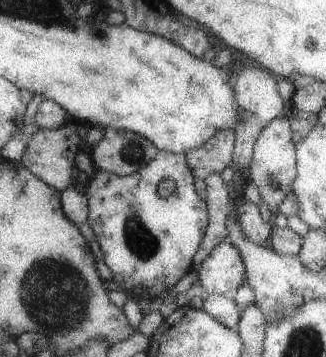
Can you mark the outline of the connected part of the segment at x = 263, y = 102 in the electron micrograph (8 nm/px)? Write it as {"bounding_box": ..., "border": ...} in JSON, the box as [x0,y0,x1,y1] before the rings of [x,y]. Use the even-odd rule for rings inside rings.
{"bounding_box":[234,67,284,173],"border":[[[245,67],[239,73],[235,73],[235,99],[237,100],[238,111],[241,113],[241,122],[235,127],[237,141],[234,149],[234,162],[241,173],[249,169],[253,161],[254,143],[266,129],[271,120],[274,120],[282,113],[284,101],[279,93],[277,77],[272,73],[259,69],[259,67]]]}

